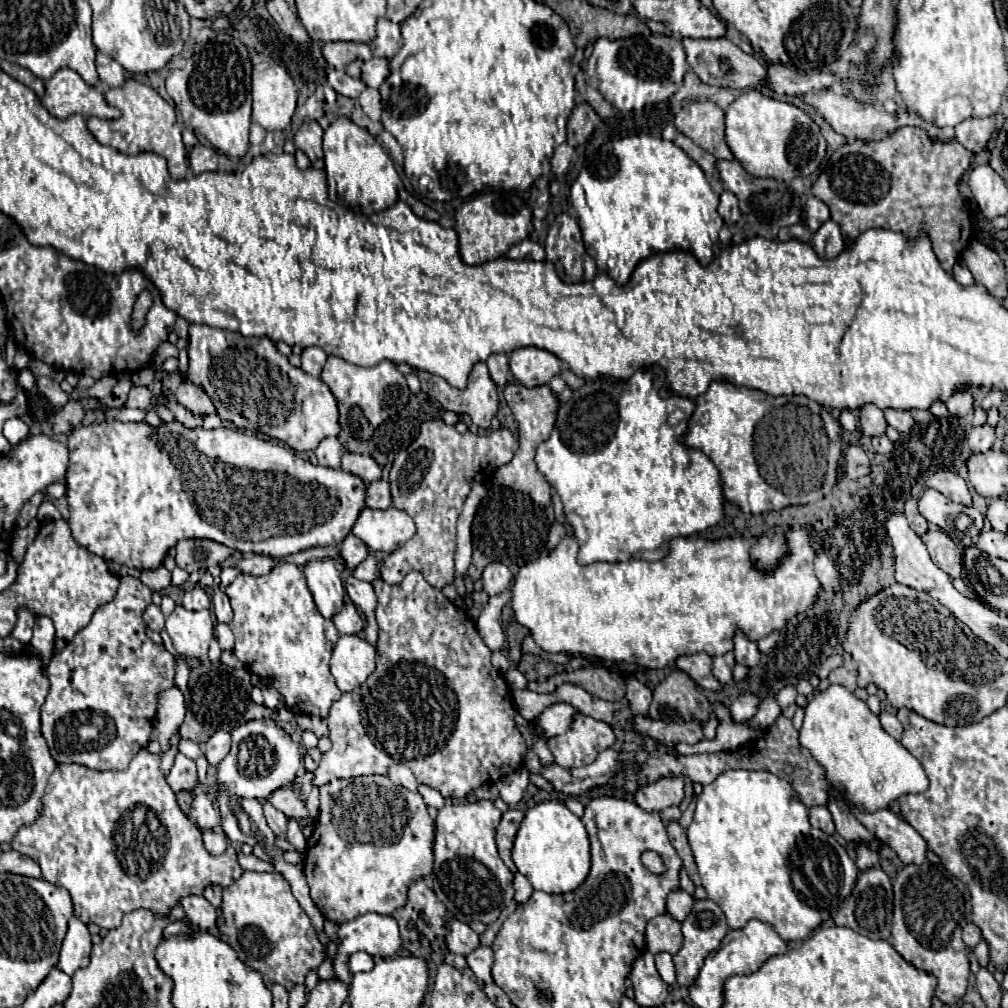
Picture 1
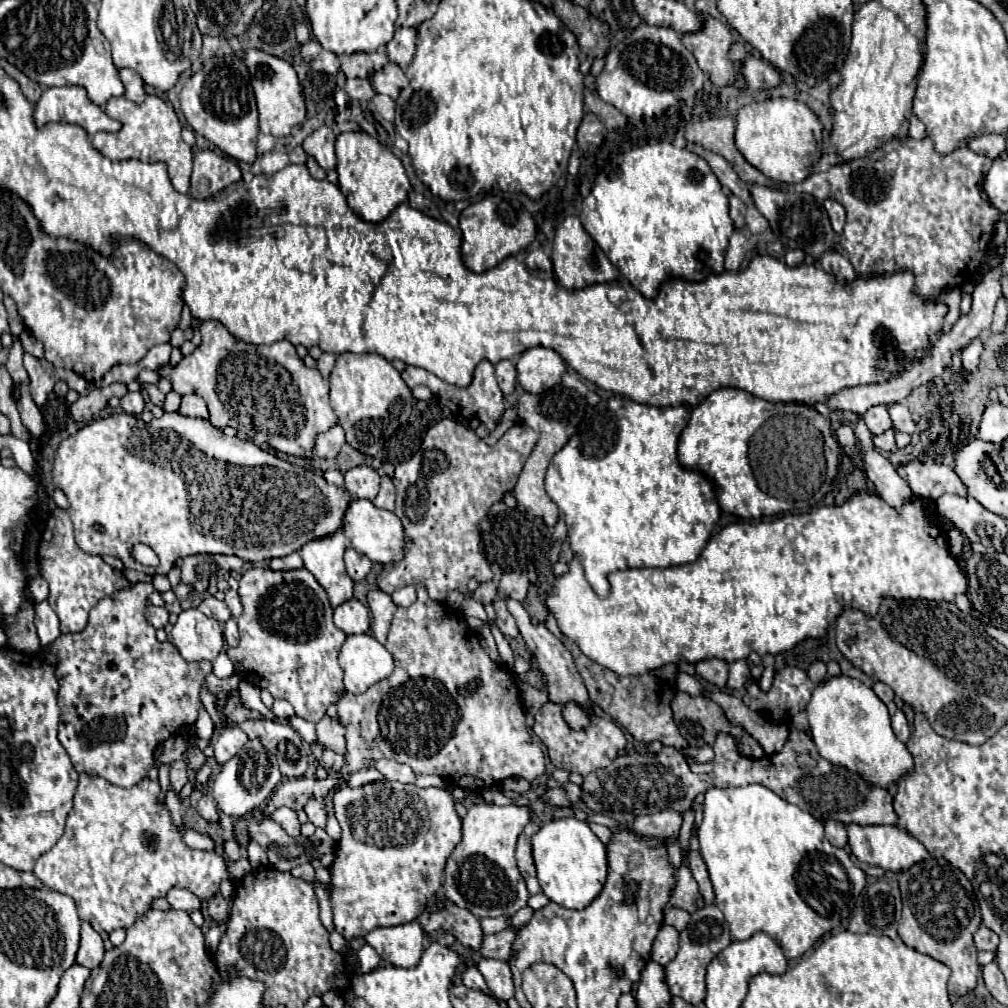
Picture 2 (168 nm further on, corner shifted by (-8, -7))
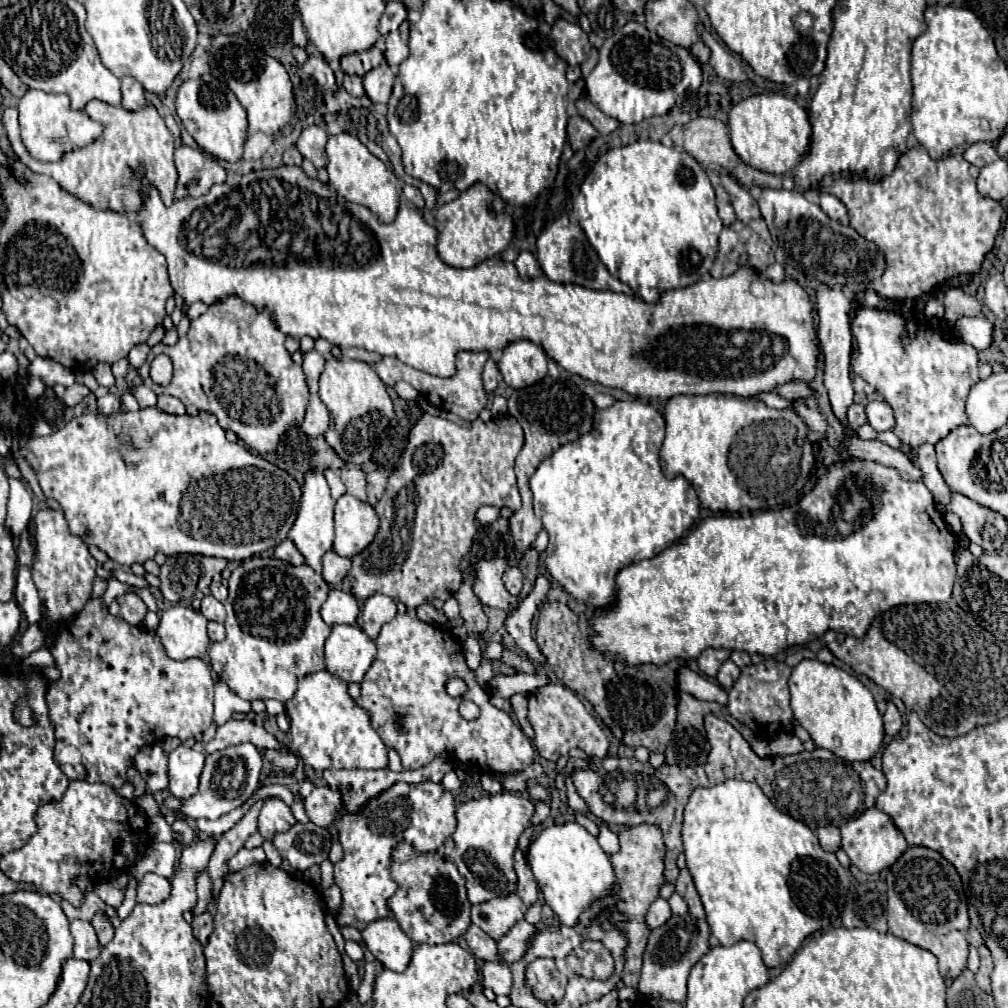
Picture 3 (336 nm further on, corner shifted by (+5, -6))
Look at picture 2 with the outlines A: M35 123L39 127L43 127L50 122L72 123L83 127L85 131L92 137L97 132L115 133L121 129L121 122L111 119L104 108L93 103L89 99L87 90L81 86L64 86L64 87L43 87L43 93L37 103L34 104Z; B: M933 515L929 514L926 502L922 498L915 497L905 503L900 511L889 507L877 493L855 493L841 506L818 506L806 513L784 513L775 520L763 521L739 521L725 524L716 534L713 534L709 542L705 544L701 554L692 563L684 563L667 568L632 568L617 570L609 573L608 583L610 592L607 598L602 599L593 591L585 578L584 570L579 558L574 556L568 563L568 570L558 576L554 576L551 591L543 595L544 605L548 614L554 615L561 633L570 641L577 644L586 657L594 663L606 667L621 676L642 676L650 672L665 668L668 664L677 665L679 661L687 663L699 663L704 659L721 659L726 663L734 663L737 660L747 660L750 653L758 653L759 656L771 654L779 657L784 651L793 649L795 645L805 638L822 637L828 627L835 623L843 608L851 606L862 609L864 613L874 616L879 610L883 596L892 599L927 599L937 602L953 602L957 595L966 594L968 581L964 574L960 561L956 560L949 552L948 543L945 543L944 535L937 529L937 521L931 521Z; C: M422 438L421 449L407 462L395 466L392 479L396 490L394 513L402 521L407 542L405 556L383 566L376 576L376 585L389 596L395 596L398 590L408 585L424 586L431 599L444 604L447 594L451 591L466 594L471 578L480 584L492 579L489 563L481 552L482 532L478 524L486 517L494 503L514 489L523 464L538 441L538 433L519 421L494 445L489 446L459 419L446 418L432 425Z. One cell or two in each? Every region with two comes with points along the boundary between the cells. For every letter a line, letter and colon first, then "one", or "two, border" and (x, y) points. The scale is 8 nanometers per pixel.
A: one
B: one
C: one

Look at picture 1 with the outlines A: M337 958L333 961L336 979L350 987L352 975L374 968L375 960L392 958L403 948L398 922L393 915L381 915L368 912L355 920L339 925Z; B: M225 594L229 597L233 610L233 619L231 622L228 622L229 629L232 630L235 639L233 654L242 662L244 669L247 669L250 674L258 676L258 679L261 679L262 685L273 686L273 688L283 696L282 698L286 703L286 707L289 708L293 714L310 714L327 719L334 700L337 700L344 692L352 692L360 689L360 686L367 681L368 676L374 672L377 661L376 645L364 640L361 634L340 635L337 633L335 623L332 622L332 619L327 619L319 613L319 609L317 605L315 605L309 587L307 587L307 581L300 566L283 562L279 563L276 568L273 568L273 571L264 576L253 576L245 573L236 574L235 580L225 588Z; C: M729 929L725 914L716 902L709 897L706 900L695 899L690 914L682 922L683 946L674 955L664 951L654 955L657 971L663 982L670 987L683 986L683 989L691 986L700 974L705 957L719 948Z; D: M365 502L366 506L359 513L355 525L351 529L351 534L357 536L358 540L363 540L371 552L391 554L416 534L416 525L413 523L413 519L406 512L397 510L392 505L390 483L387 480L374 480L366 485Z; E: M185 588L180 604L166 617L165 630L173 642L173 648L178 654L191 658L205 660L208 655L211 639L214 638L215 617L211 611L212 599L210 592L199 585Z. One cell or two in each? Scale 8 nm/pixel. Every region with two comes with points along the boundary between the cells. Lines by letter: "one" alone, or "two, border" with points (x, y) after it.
A: two, border (374, 960), (366, 951), (355, 951), (345, 961), (351, 975)
B: two, border (339, 634), (332, 647), (329, 670), (336, 687), (342, 692)
C: two, border (672, 955), (674, 970), (675, 985)
D: two, border (366, 505), (373, 508), (383, 508), (392, 505)
E: two, border (180, 604), (190, 610), (210, 609)

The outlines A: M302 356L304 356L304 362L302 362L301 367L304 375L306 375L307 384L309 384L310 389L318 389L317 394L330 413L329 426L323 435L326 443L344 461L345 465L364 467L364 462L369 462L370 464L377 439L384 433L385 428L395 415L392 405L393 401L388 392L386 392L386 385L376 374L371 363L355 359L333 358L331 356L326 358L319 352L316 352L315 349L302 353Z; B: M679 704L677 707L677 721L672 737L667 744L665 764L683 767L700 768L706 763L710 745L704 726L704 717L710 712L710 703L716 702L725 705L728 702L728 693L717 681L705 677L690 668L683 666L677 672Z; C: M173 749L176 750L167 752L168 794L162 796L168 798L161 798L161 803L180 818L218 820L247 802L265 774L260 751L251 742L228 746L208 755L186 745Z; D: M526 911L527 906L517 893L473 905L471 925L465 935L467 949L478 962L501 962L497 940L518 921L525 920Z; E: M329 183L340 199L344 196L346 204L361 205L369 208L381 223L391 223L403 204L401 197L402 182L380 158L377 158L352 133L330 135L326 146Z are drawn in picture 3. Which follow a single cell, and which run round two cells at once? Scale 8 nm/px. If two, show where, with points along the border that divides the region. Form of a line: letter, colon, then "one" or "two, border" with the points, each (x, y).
A: two, border (326, 358), (323, 369), (319, 374), (318, 388)
B: two, border (679, 693), (684, 691), (699, 699), (710, 702)
C: two, border (206, 755), (199, 775), (197, 789), (188, 797), (177, 797), (170, 793), (168, 794)
D: two, border (471, 923), (479, 926), (496, 941)
E: one

